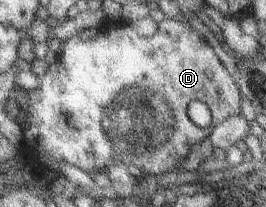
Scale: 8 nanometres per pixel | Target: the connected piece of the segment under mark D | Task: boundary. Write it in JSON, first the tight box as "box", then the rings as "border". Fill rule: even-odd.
{"box":[21,17,240,178],"border":[[[164,17],[157,24],[152,36],[138,36],[130,28],[128,22],[121,20],[118,26],[112,26],[112,28],[103,32],[98,32],[90,40],[80,40],[78,36],[72,35],[66,38],[61,45],[62,48],[60,48],[58,58],[52,64],[48,65],[44,75],[38,78],[38,88],[32,90],[32,92],[26,92],[26,99],[28,99],[28,105],[24,107],[26,124],[21,126],[22,134],[24,134],[24,142],[26,144],[34,144],[34,148],[32,148],[34,154],[42,154],[44,152],[48,160],[70,164],[76,168],[80,168],[80,170],[83,170],[88,175],[91,174],[91,171],[106,170],[112,164],[120,163],[124,163],[127,166],[127,170],[135,178],[143,175],[156,176],[157,174],[164,174],[164,172],[180,171],[180,166],[184,158],[186,158],[191,149],[196,148],[208,136],[215,124],[222,122],[228,116],[240,114],[238,109],[238,106],[240,106],[240,92],[236,88],[236,84],[234,84],[234,76],[224,69],[224,66],[220,63],[210,45],[208,45],[208,42],[200,36],[199,32],[192,29],[188,23],[185,24],[184,22]],[[192,100],[204,102],[208,107],[211,118],[208,126],[199,128],[188,119],[186,106]]]}

